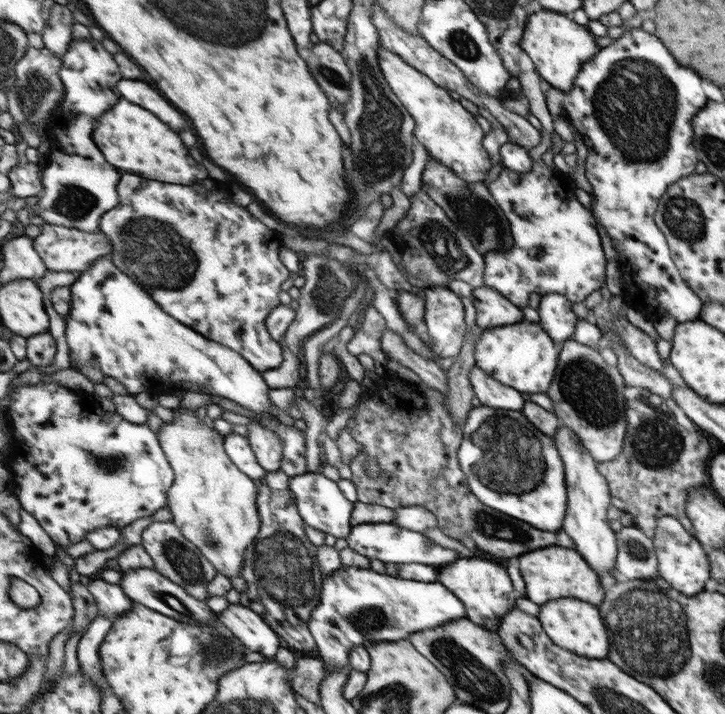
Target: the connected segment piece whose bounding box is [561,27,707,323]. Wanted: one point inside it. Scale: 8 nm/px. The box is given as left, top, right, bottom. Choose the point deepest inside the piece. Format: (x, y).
(638, 139)

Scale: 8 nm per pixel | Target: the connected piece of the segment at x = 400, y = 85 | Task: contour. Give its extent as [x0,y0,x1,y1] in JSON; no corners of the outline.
[378,45,494,182]

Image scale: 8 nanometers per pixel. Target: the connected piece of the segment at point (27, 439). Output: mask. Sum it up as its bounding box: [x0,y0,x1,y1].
[5,380,175,547]

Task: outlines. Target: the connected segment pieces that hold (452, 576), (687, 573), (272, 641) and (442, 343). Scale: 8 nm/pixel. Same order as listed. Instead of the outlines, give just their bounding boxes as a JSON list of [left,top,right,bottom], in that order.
[[435,555,518,634],[652,517,709,597],[216,603,281,658],[424,285,465,358]]

